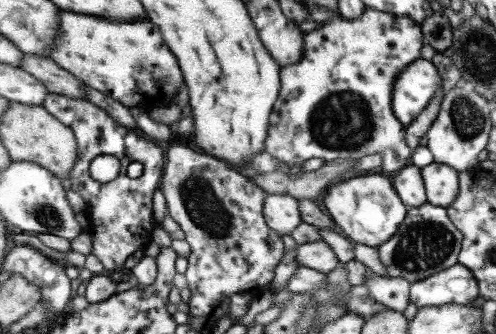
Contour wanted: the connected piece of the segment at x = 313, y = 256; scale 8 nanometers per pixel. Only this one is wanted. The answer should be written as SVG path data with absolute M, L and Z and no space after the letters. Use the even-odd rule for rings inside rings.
M317 237L315 241L309 241L307 245L299 245L295 251L295 261L297 261L297 269L309 267L323 275L331 273L339 265L333 251L329 249L327 243L323 243L321 237Z

